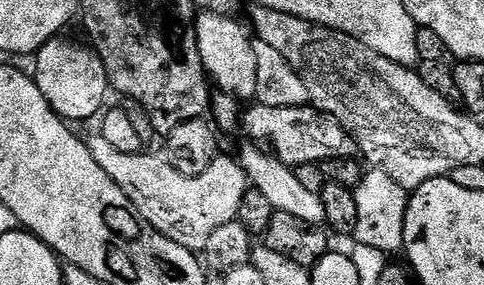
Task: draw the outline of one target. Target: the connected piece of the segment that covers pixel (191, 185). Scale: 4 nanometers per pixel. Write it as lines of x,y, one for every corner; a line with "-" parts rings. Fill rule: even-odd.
101,133
88,138
86,144
101,169
105,169
111,180
137,204
139,214
147,223
165,237
185,245
185,249
202,252
216,229
238,220
241,201
249,190
247,172
238,158
216,157
209,169
200,175
183,175
162,154
117,153
117,149
110,147

